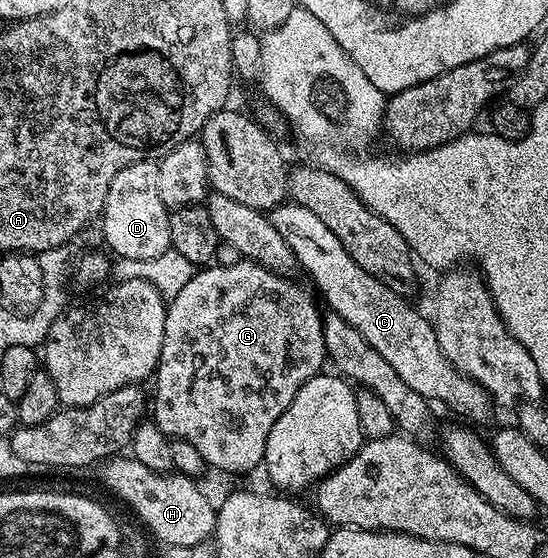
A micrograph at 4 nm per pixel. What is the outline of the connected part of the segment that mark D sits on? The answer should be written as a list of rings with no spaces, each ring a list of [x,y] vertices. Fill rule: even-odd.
[[[156,162],[129,164],[111,181],[99,219],[103,237],[118,258],[153,259],[163,255],[170,243],[170,210],[159,196],[159,171]]]

